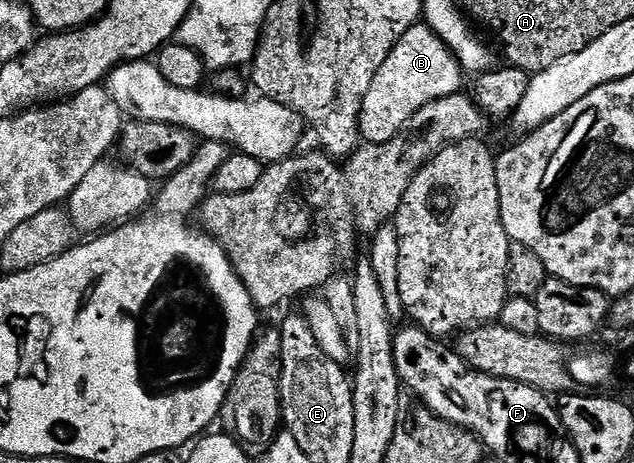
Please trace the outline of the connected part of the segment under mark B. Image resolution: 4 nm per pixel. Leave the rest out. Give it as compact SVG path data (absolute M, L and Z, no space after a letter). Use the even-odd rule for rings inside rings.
M424 23L411 26L399 39L399 43L395 43L383 67L379 67L363 99L361 113L357 116L360 140L378 145L397 137L427 103L458 92L462 88L461 77L463 78L461 64L432 29Z

